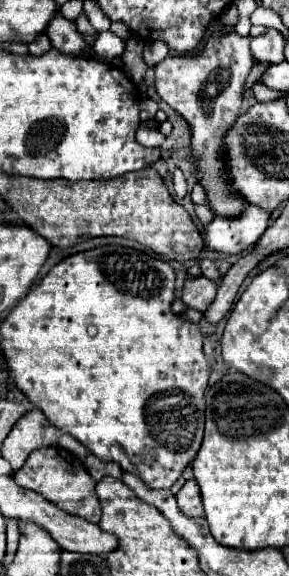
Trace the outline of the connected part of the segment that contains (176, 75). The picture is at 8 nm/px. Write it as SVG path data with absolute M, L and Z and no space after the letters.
M213 33L205 41L203 53L189 57L165 57L155 67L155 87L159 97L167 101L175 111L179 111L193 129L193 149L197 159L197 169L201 173L201 185L209 193L209 203L215 207L215 215L237 215L245 205L241 197L229 193L229 185L221 181L221 141L229 131L229 125L239 115L241 107L241 87L253 67L255 59L249 49L249 37L237 33Z

